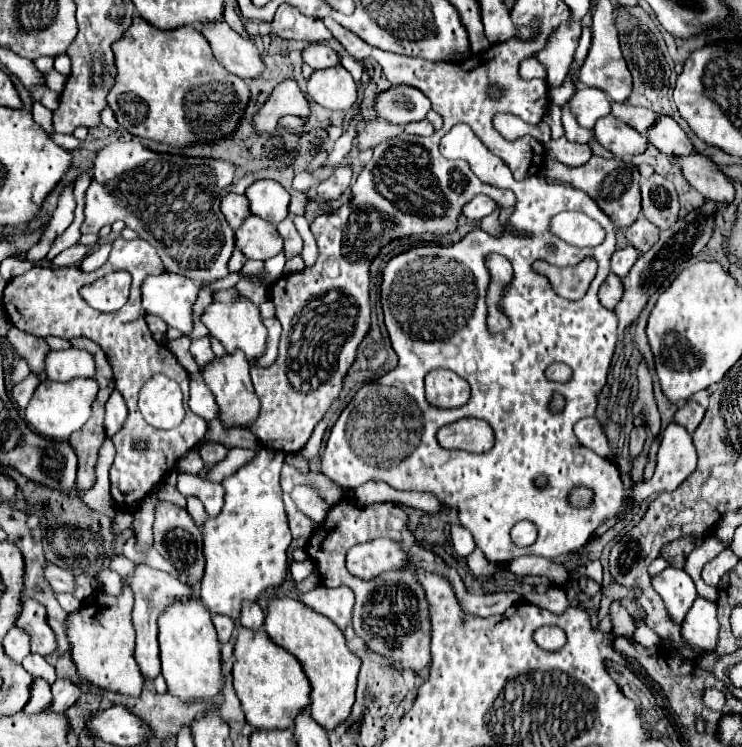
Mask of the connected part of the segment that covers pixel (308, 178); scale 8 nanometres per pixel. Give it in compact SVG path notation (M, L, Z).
M304 171L304 173L300 173L300 175L294 177L294 185L292 185L292 187L294 187L296 191L300 191L300 193L308 193L308 191L310 191L312 187L316 187L320 181L322 181L322 177L318 177L316 173L306 173L306 171Z

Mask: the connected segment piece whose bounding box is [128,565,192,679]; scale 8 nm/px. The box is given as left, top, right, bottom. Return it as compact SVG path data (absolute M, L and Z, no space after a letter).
M136 565L136 571L130 575L130 587L134 591L134 629L136 629L136 661L146 679L156 679L160 675L160 653L158 653L158 617L174 603L188 601L192 591L186 583L172 577L170 573L152 569L148 565Z

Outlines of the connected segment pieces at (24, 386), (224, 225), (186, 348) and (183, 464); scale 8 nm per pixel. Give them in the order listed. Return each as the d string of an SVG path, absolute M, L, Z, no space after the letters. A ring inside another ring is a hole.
M30 373L24 381L20 381L20 383L14 385L14 389L12 389L12 397L14 397L14 401L16 401L18 409L20 409L20 413L22 413L22 409L28 405L30 397L34 395L34 391L36 391L38 385L40 385L40 379L38 379L36 373Z
M138 141L110 143L98 151L92 167L92 183L86 191L84 223L82 233L98 233L104 225L124 221L126 227L134 229L144 241L158 249L162 263L170 273L186 275L196 283L216 281L226 277L228 261L234 251L234 231L220 211L220 191L232 183L234 171L226 161L182 157L168 153L154 153L142 147Z
M178 337L178 339L174 339L174 341L168 341L168 349L174 353L174 357L178 359L178 363L180 363L190 375L194 375L194 373L198 373L198 365L196 365L194 357L190 355L190 343L192 343L190 337Z
M191 449L184 455L184 459L180 459L180 471L198 475L202 469L204 469L204 461L202 461L198 450Z

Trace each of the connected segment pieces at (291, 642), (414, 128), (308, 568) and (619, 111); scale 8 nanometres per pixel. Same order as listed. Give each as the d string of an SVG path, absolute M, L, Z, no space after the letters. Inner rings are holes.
M290 597L272 599L268 603L264 631L278 647L286 649L300 661L306 677L310 679L312 719L326 731L332 731L338 725L342 725L348 719L350 709L354 705L356 677L362 665L362 661L346 647L342 631L332 621L326 621L326 617L322 617L320 613L314 613L312 609L304 607L298 599Z
M422 119L418 123L408 123L406 133L410 133L410 135L432 135L434 127L428 123L428 119Z
M308 559L308 561L304 561L304 563L292 563L290 565L290 575L294 577L294 581L304 581L310 573L312 573L312 569L314 569L314 563Z
M612 103L612 115L618 117L620 121L632 125L636 131L640 133L646 133L658 119L658 115L650 109L644 109L644 107L632 107L628 103Z

